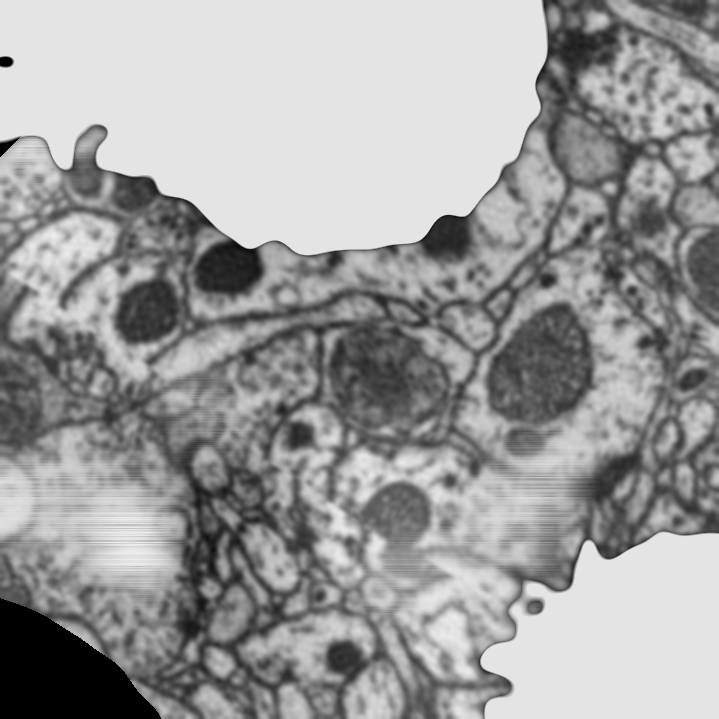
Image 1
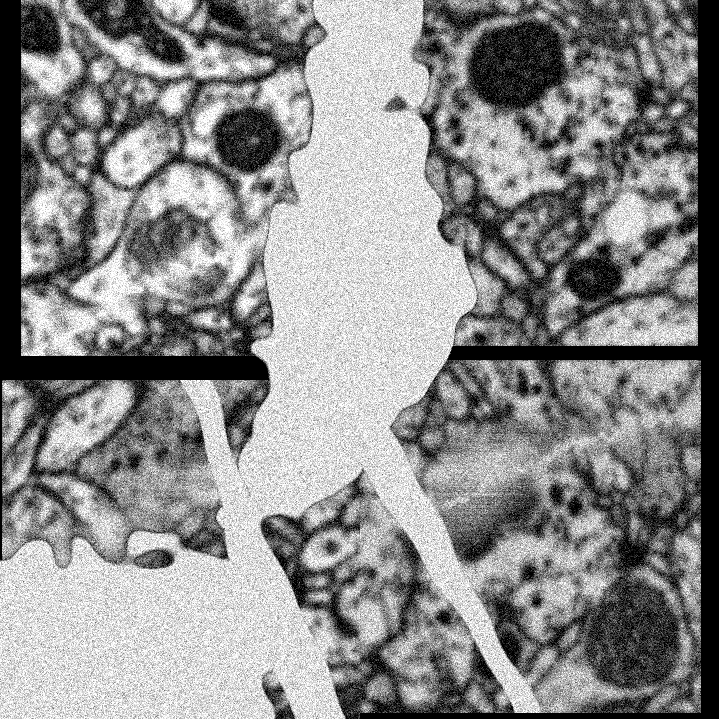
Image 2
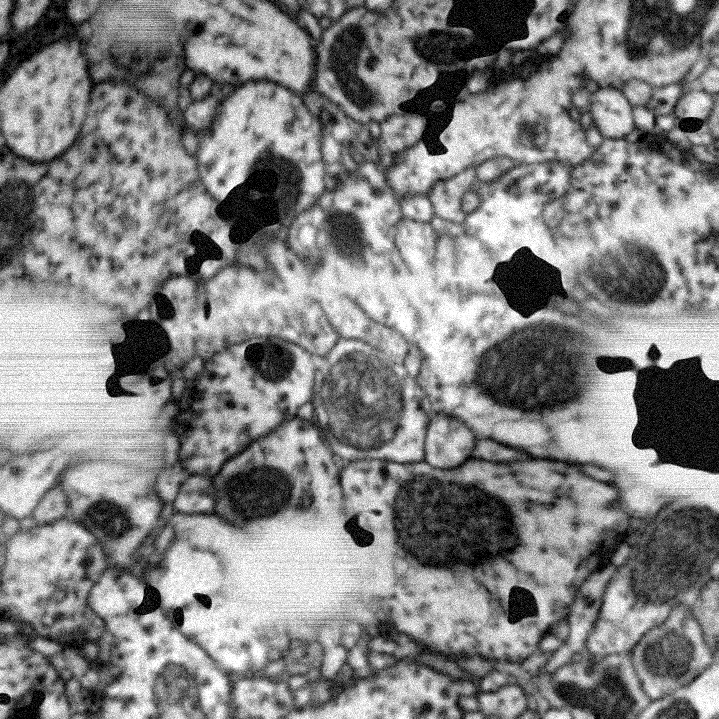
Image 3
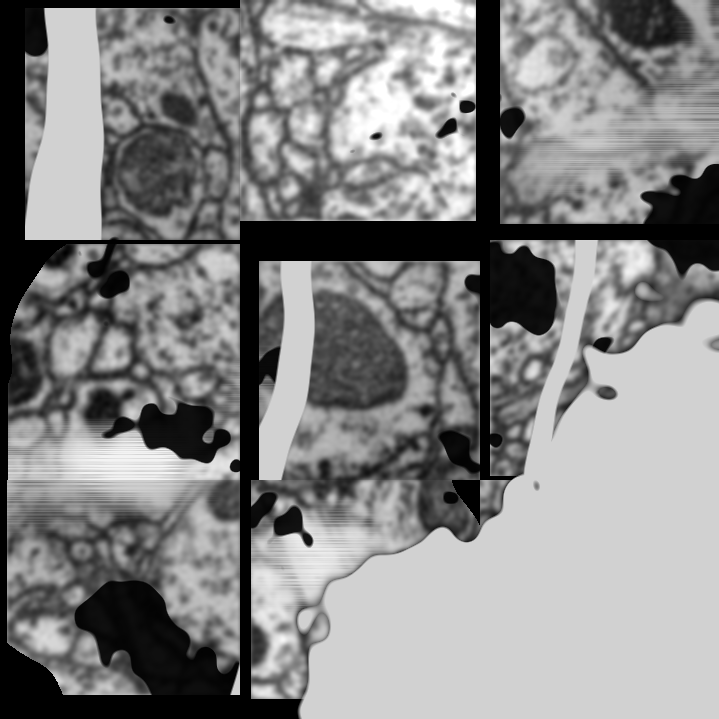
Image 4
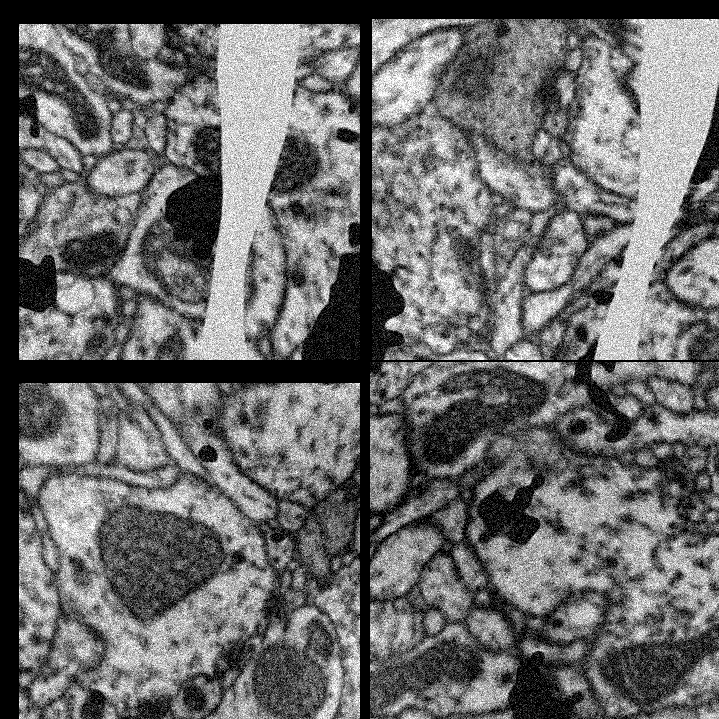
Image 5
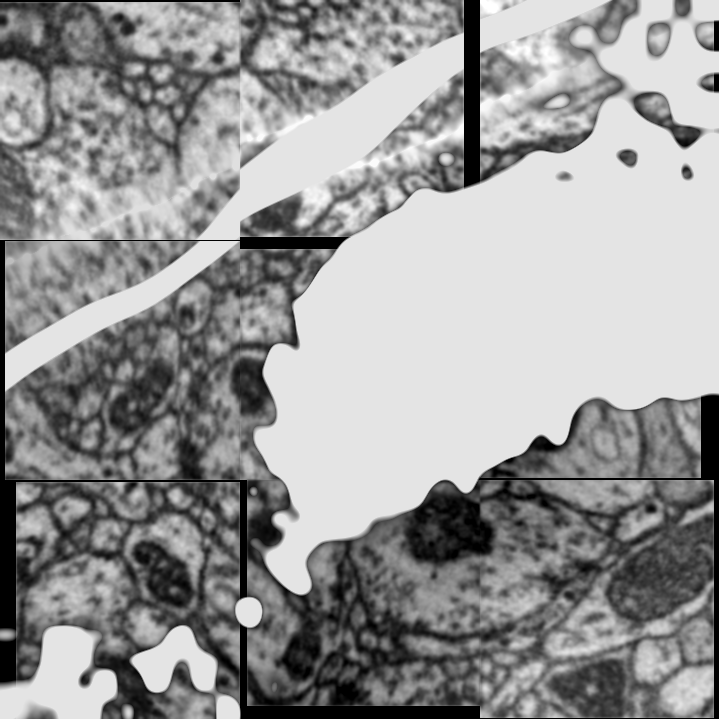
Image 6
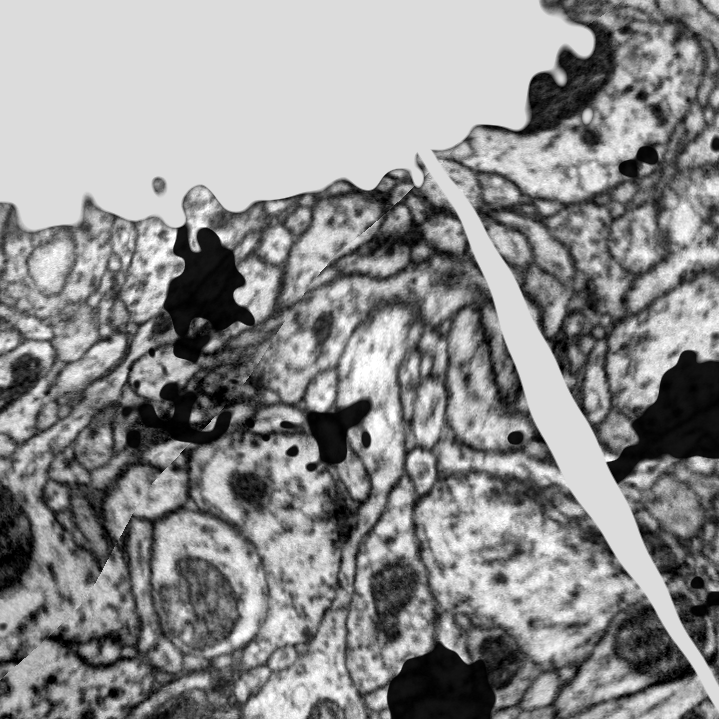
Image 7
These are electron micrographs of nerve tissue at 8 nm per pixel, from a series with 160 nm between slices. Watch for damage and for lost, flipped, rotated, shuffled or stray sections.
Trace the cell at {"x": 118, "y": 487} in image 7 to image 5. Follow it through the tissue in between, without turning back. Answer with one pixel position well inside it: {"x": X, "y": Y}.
{"x": 124, "y": 172}

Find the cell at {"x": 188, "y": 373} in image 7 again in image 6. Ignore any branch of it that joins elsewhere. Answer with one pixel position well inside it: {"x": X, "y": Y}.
{"x": 159, "y": 455}

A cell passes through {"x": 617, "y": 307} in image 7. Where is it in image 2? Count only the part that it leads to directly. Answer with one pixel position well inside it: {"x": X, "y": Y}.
{"x": 523, "y": 230}

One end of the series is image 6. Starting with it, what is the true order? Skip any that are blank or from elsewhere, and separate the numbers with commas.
6, 3, 1, 4, 5, 2, 7

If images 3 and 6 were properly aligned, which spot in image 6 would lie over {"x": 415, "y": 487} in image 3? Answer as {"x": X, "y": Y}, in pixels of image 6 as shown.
{"x": 444, "y": 497}

